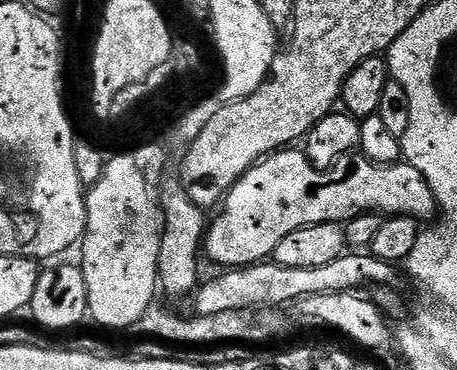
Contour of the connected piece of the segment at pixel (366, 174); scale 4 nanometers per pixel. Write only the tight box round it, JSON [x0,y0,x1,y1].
[202,150,437,270]

